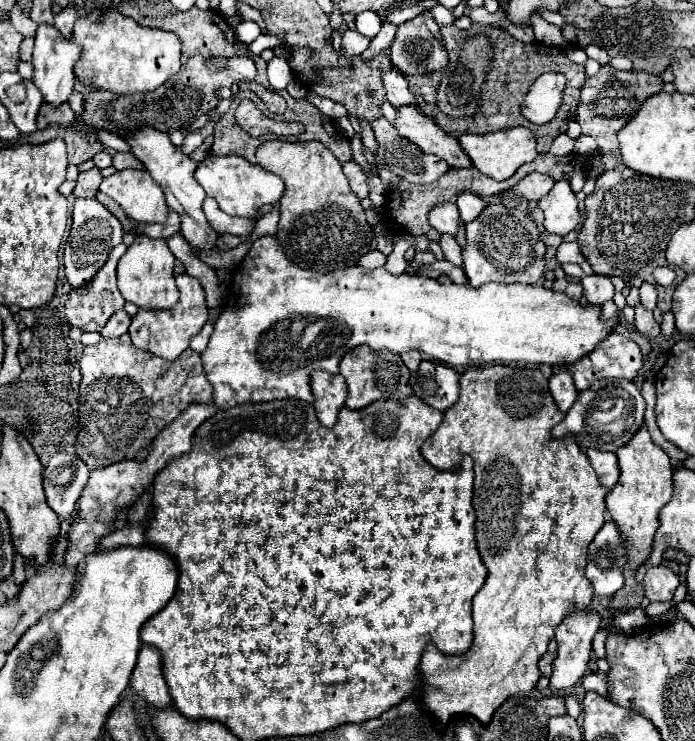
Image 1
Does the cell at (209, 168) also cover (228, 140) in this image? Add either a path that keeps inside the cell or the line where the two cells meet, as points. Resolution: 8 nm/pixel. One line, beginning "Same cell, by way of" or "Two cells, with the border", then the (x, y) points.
Two cells, with the border (210, 153), (217, 156), (237, 155), (241, 156), (241, 158), (245, 158), (245, 160), (248, 160), (250, 163), (255, 162)

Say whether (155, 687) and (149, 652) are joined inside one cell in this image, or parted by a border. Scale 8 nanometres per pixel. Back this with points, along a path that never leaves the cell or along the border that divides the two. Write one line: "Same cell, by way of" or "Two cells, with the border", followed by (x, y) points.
Same cell, by way of (147, 678)

